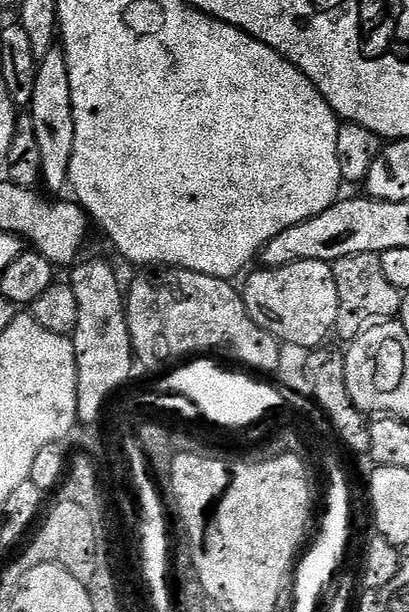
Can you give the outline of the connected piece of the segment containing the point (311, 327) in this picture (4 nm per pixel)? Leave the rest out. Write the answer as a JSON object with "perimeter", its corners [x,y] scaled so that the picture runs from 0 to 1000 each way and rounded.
{"perimeter":[[[721,426],[707,433],[692,433],[677,440],[658,440],[653,436],[636,436],[628,446],[609,444],[604,448],[606,461],[592,466],[592,484],[601,495],[601,508],[611,508],[611,521],[621,521],[621,528],[631,528],[631,534],[641,534],[650,541],[660,541],[660,547],[670,547],[675,556],[692,560],[697,565],[726,564],[733,574],[751,574],[756,570],[775,569],[804,556],[814,549],[822,523],[826,521],[826,467],[817,462],[817,443],[809,431],[800,426]]]}

